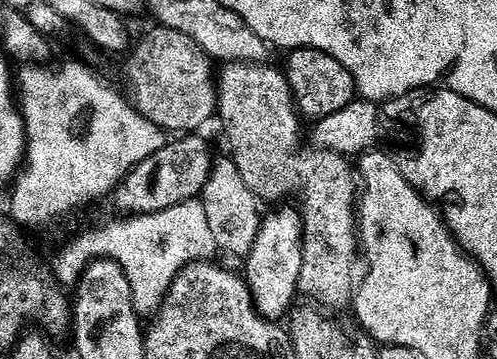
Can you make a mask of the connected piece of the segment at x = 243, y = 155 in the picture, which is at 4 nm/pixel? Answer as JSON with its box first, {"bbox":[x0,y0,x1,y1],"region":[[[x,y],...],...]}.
{"bbox":[217,61,361,306],"region":[[[232,61],[224,64],[217,77],[219,86],[219,112],[217,117],[218,120],[223,120],[223,129],[227,132],[228,139],[231,140],[230,156],[234,158],[237,167],[240,168],[242,178],[245,179],[245,182],[247,182],[258,198],[264,202],[279,201],[282,197],[291,197],[294,193],[303,193],[303,205],[301,204],[303,215],[303,266],[301,267],[301,279],[299,280],[299,293],[303,295],[312,293],[316,297],[312,298],[319,303],[328,301],[331,305],[350,306],[353,301],[353,286],[357,281],[357,273],[355,277],[355,256],[360,256],[361,253],[361,242],[357,232],[357,198],[361,193],[361,185],[357,180],[357,173],[353,168],[352,162],[343,154],[326,151],[302,153],[299,150],[299,121],[301,122],[301,117],[295,108],[295,96],[291,94],[291,85],[287,82],[286,72],[282,68],[274,69],[273,66],[274,64],[261,61]]]}

